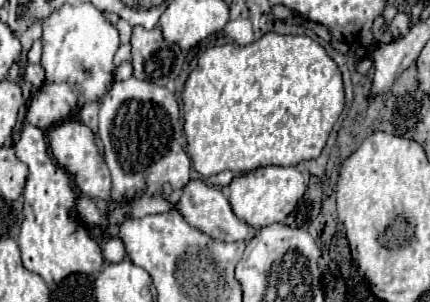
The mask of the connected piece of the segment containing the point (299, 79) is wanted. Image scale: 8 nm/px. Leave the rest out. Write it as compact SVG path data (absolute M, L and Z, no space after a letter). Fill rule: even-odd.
M266 32L262 38L254 40L248 46L232 46L232 44L224 44L224 46L212 46L208 48L200 60L198 66L192 70L192 74L188 76L186 88L182 92L182 102L184 102L184 132L186 132L186 140L188 140L188 154L192 158L192 164L196 168L196 172L200 172L202 176L214 176L222 170L232 170L232 172L248 172L260 166L296 166L302 160L312 160L318 158L338 116L344 110L344 88L342 88L342 74L336 66L336 62L328 56L328 52L310 36L306 34L278 34L278 32Z

